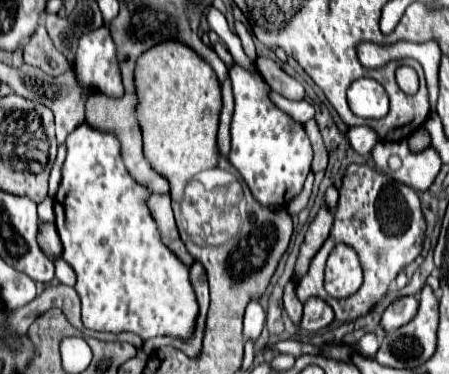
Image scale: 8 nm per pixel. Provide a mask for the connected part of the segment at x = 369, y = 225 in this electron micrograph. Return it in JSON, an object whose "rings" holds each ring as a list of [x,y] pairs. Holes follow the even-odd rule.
{"rings":[[[356,163],[348,165],[338,193],[340,193],[338,209],[334,213],[334,225],[332,225],[330,237],[324,241],[322,249],[312,259],[310,271],[306,273],[306,277],[298,281],[296,295],[302,303],[310,299],[310,295],[320,297],[332,307],[334,319],[346,323],[346,321],[356,321],[358,317],[364,317],[386,295],[396,275],[420,255],[426,223],[424,223],[424,215],[422,215],[420,199],[416,191],[412,191],[406,185],[394,183],[388,175],[380,173],[378,169],[370,165],[356,165]],[[338,243],[354,247],[354,251],[358,253],[362,261],[362,269],[364,269],[362,287],[358,289],[358,293],[346,299],[330,297],[324,291],[324,283],[322,283],[322,275],[324,275],[322,267],[326,265],[328,253]]]}

